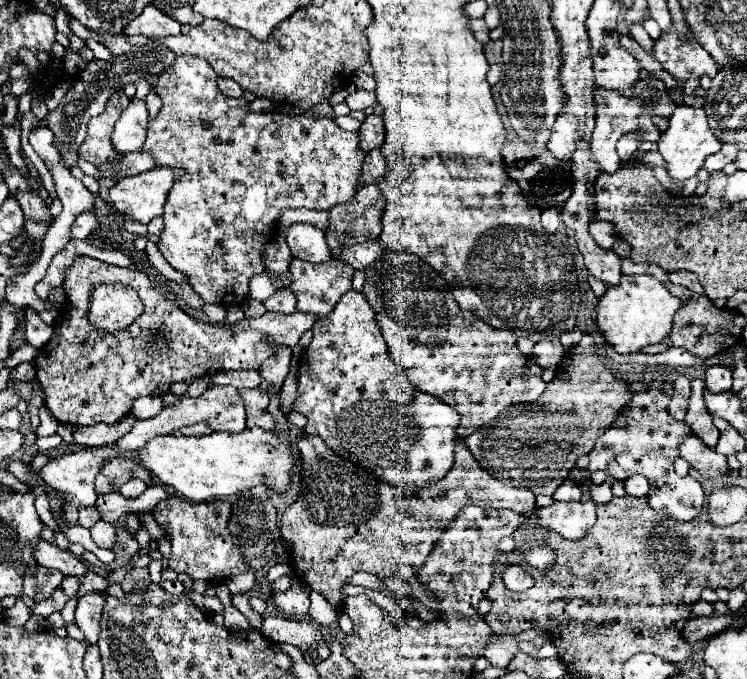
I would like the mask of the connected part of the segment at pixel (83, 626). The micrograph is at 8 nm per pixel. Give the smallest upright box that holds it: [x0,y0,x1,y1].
[76,592,106,644]

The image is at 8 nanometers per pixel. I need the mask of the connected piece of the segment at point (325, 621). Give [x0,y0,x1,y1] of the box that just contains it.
[310,592,338,634]

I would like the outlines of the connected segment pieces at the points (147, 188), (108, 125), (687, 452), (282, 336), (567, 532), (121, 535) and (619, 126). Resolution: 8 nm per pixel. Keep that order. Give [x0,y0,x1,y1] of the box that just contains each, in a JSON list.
[[110,166,182,224],[78,92,128,178],[680,432,728,476],[36,256,318,426],[538,500,596,540],[106,528,152,570],[592,70,676,174]]

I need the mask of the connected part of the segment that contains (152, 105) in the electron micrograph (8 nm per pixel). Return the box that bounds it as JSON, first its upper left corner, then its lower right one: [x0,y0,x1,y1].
[144,90,162,116]

